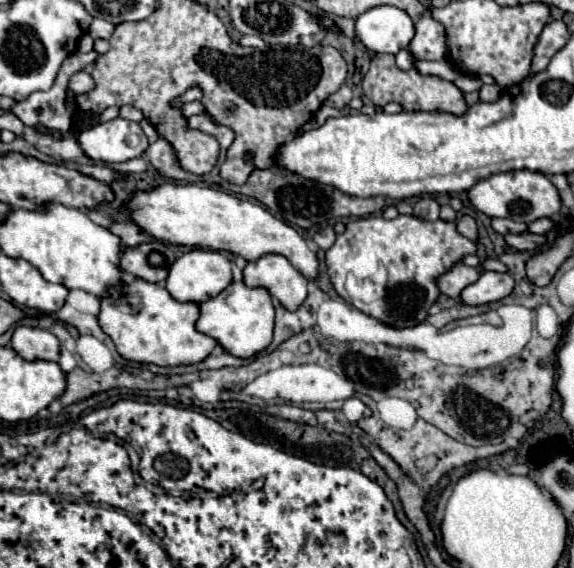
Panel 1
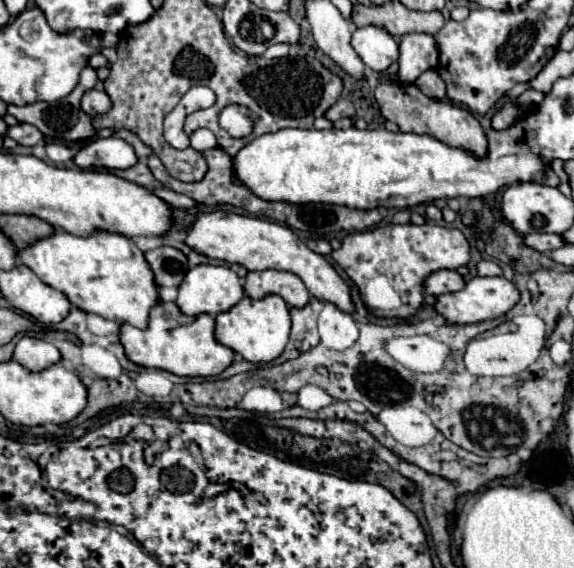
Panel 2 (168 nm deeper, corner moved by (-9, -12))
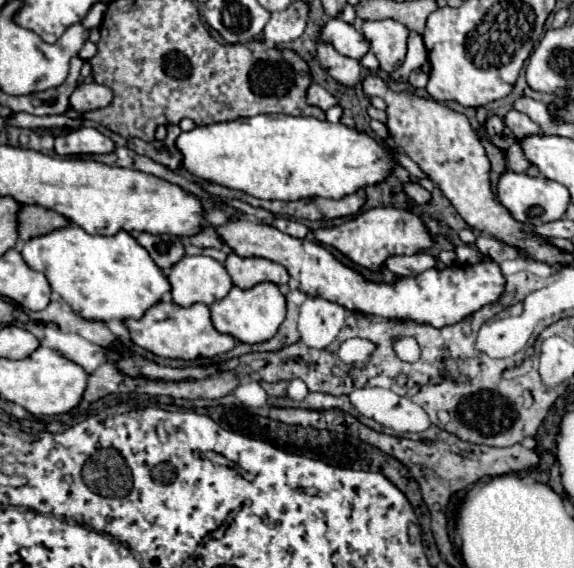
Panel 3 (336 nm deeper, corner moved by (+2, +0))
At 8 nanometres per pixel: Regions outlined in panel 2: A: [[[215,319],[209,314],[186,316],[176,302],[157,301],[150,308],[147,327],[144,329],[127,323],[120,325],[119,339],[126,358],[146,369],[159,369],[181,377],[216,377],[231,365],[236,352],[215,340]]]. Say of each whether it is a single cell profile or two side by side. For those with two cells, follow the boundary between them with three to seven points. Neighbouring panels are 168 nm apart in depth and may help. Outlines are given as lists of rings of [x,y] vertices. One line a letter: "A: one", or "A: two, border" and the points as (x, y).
A: one

